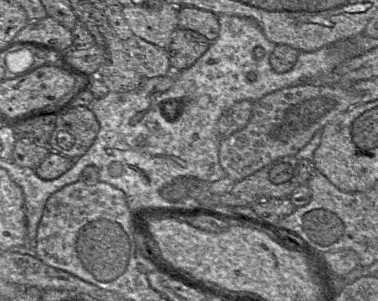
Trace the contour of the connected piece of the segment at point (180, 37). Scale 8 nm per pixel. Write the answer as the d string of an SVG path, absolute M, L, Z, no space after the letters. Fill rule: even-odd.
M178 27L167 48L171 72L189 68L208 50L210 43L197 32Z

